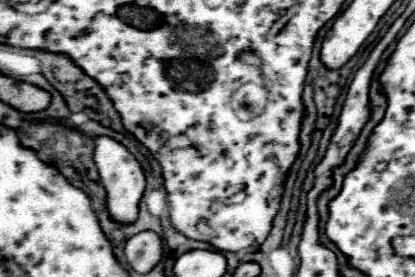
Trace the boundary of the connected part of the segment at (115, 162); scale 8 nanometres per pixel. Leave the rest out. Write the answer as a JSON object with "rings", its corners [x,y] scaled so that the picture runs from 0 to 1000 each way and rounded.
{"rings":[[[239,491],[229,505],[224,578],[239,614],[243,664],[258,693],[258,758],[263,758],[267,794],[282,809],[320,809],[330,794],[335,722],[349,686],[349,635],[345,635],[335,585],[320,570],[316,549],[306,549],[306,534],[296,520],[287,520],[282,505],[258,498],[258,491]]]}

